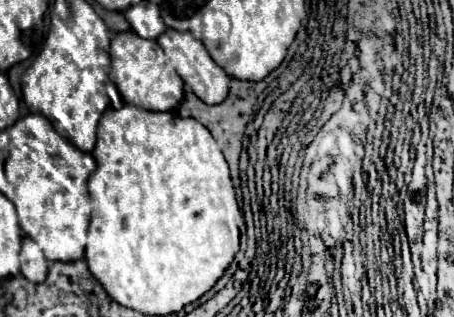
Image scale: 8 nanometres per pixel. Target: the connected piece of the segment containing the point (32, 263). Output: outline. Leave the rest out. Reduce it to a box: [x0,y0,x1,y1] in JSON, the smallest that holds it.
[19,229,47,283]

